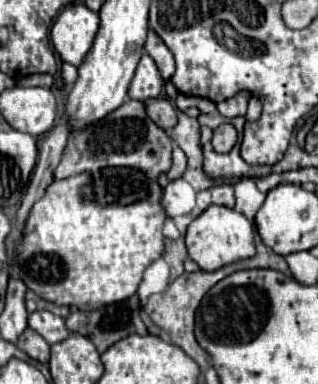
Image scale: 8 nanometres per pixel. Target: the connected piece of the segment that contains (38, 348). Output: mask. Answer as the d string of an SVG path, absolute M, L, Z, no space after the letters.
M30 327L18 337L16 347L20 347L20 351L28 353L32 359L36 359L40 363L48 363L48 359L50 359L50 345Z

